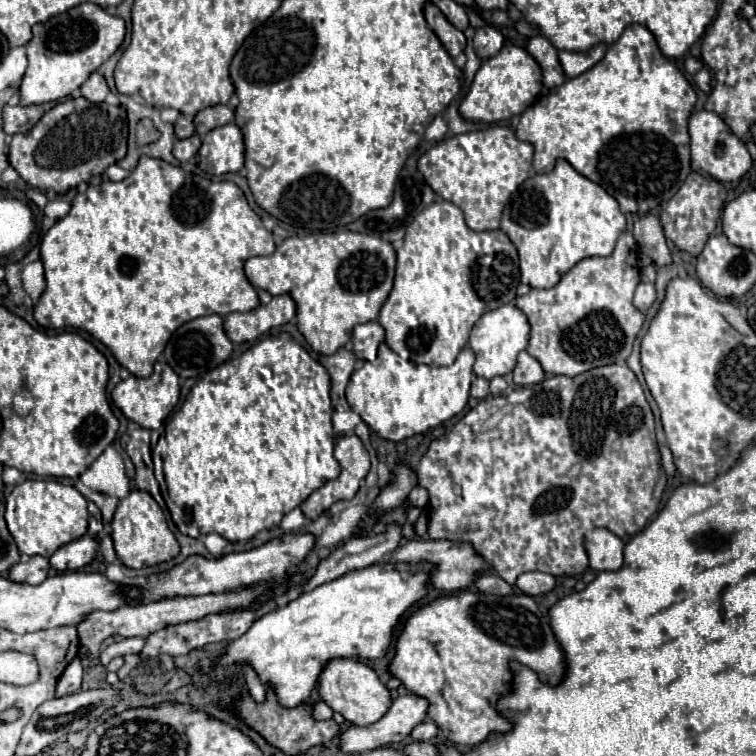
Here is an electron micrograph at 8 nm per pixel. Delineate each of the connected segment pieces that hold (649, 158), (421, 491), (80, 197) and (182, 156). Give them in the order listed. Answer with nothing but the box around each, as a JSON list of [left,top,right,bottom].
[[516,24,694,216],[408,486,428,510],[34,156,274,378],[172,134,200,162]]

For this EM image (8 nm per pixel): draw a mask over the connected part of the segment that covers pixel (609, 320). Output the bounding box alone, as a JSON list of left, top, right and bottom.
[516,232,644,376]

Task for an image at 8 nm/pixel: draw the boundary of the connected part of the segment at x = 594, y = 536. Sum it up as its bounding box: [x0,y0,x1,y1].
[584,528,624,570]

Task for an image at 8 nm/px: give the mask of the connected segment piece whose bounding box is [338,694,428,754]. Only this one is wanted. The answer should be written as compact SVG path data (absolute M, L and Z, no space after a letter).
M406 694L406 696L398 696L388 712L374 724L370 726L348 726L342 734L340 734L340 750L344 754L358 754L358 752L368 752L368 750L374 750L374 748L382 748L382 746L394 746L394 744L400 744L416 724L420 724L424 718L426 718L426 708L428 708L428 702L420 696L414 696L414 694Z

